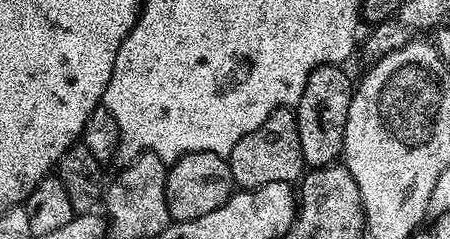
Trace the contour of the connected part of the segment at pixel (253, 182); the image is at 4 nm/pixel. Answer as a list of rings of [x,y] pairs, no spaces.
[[[292,108],[274,110],[258,126],[258,130],[250,130],[236,143],[234,150],[226,157],[230,166],[233,185],[237,189],[261,188],[270,182],[286,182],[292,184],[299,181],[306,171],[302,158],[302,142],[298,142],[298,122]]]

